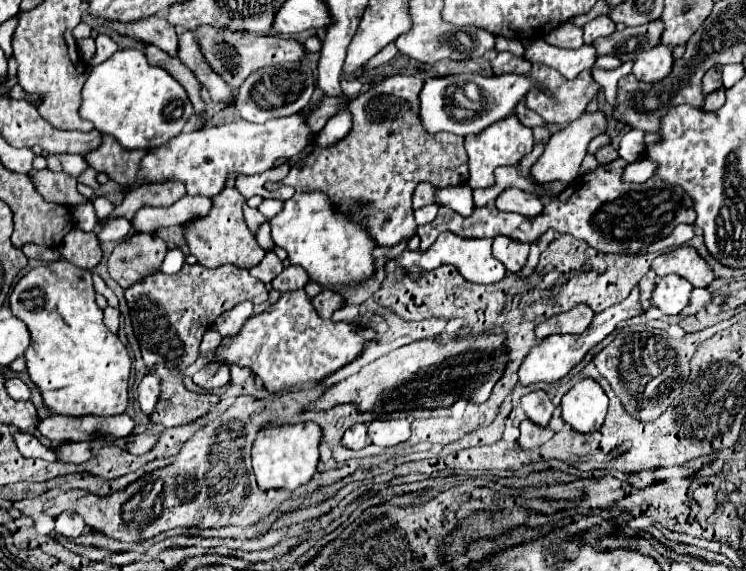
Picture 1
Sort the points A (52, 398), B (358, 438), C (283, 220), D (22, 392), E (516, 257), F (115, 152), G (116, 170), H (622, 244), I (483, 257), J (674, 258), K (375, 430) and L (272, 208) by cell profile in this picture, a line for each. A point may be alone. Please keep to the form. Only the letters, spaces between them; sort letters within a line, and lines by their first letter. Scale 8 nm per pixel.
A
B
C
D
E
F G
H
I
J
K
L

